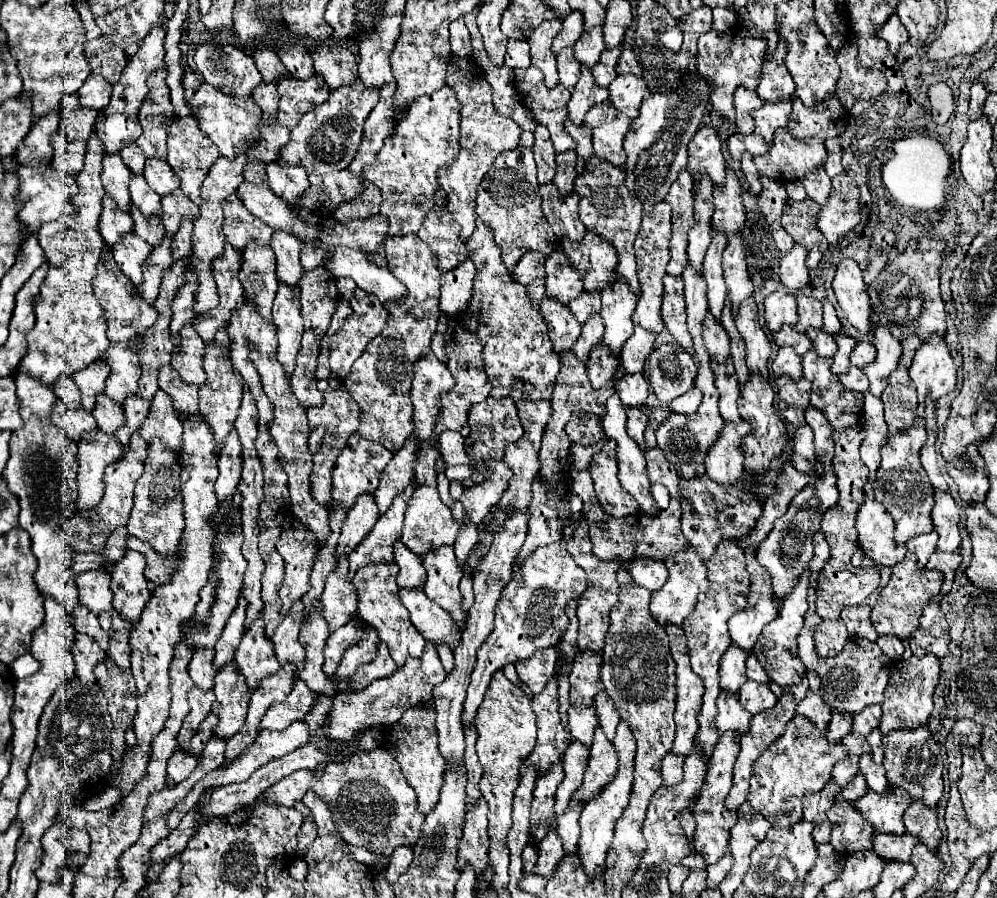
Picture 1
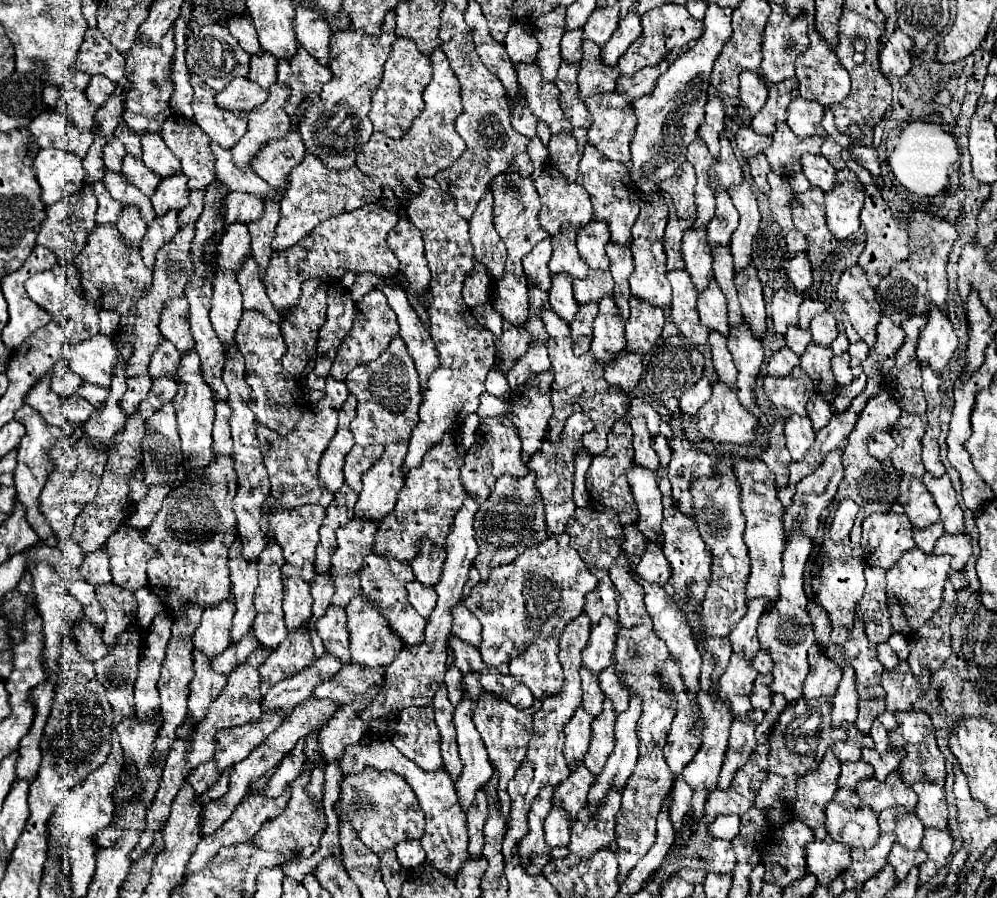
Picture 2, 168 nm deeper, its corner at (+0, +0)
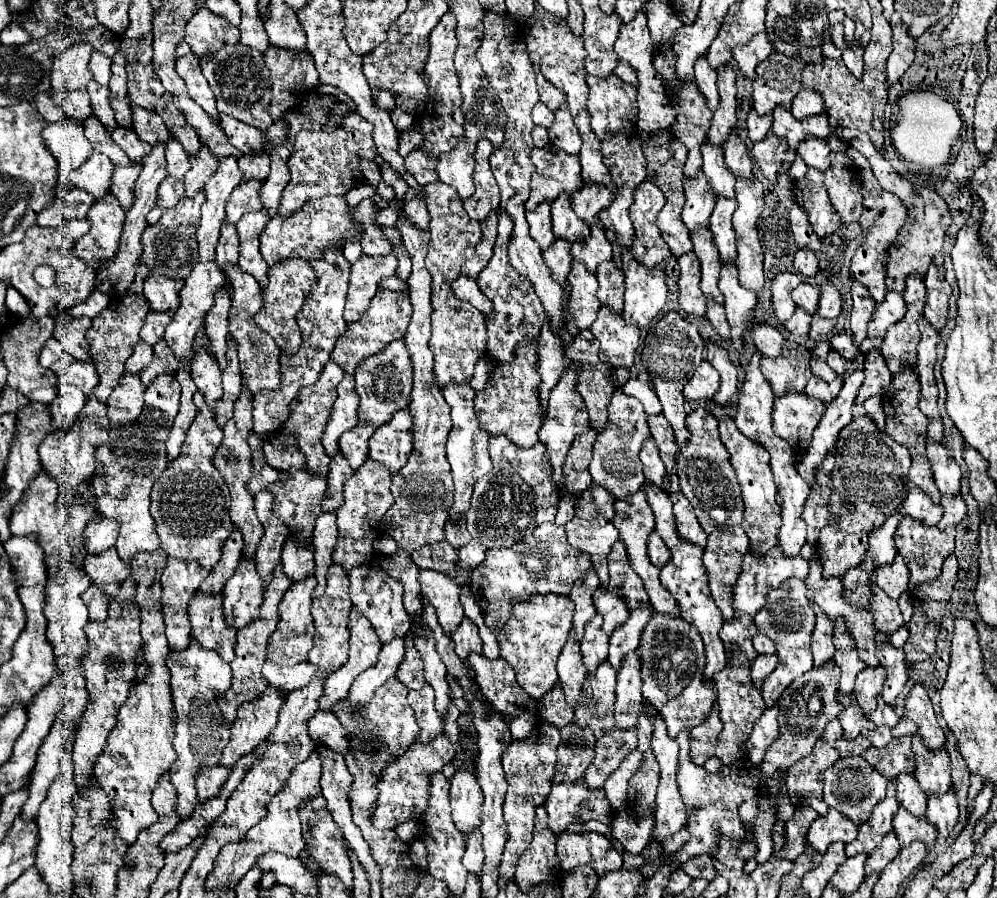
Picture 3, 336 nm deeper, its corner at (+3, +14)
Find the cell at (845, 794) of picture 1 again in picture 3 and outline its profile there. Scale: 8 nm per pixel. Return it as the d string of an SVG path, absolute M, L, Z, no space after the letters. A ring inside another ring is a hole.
M861 736L855 738L855 740L839 738L835 746L839 750L839 756L845 758L845 756L863 756L863 752L867 752L871 748L871 742L869 740L863 740Z

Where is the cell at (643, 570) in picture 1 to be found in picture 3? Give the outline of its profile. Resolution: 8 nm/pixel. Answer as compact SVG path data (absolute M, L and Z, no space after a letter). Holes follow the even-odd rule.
M651 532L649 536L649 542L647 542L647 552L649 552L649 560L655 564L655 566L663 566L667 564L667 560L671 560L671 552L669 548L663 544L663 540L659 540L659 536L655 532Z

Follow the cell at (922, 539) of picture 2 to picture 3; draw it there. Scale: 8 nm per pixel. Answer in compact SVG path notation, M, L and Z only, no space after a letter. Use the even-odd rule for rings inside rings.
M911 488L903 500L903 514L927 526L935 526L943 516L943 508L939 504L933 504L927 494L919 492L919 488Z

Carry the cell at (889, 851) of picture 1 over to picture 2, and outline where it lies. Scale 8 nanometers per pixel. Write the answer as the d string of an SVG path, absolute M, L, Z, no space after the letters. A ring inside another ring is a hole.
M890 808L880 812L880 830L894 832L898 836L898 842L908 850L918 850L924 836L922 822L914 818L914 812L902 808Z

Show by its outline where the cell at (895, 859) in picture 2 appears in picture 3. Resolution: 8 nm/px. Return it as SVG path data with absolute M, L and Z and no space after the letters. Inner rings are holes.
M903 808L895 814L895 820L893 820L893 832L897 834L897 840L901 844L901 848L909 846L911 842L919 840L923 842L925 846L931 846L935 842L935 826L927 824L925 818L923 820L915 820L915 816L907 814Z

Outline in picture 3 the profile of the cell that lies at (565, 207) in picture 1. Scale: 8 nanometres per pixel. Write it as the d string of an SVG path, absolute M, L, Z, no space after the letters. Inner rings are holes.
M533 148L531 162L535 176L531 178L531 194L525 202L527 210L535 210L545 200L557 200L561 192L575 194L583 188L577 156L567 156L567 152L551 148Z

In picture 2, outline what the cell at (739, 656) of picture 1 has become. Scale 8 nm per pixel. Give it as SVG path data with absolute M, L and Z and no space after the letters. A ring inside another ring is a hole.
M754 598L754 602L748 602L746 616L742 618L742 622L738 622L738 626L730 634L732 650L736 654L746 654L748 660L752 660L756 656L756 652L760 650L756 626L758 626L758 618L762 616L764 610L766 610L766 602L762 602L762 598Z

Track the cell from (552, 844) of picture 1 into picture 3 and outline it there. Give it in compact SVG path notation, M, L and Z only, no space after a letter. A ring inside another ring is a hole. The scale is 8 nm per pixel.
M583 778L577 782L553 784L547 800L547 826L555 834L561 834L571 822L599 820L611 824L611 804L603 790L589 790Z

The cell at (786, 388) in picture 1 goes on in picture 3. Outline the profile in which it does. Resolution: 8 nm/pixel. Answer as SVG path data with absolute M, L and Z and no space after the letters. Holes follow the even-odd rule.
M787 340L779 358L761 358L761 372L771 384L775 396L785 396L787 392L803 392L811 378L809 368L809 348L793 340Z

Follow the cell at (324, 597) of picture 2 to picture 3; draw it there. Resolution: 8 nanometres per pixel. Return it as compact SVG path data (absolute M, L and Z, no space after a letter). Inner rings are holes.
M321 514L317 518L313 536L311 536L311 544L313 544L313 552L315 552L315 580L317 586L313 590L313 598L319 598L319 594L325 592L325 576L329 566L333 564L331 554L335 550L335 542L337 542L337 524L335 524L335 514Z

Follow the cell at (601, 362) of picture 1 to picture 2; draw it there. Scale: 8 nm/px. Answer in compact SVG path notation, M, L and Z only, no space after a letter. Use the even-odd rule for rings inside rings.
M608 294L600 300L600 312L594 320L594 340L592 352L600 364L604 364L604 354L612 352L618 354L626 346L624 338L624 322L618 318L618 306L614 296Z

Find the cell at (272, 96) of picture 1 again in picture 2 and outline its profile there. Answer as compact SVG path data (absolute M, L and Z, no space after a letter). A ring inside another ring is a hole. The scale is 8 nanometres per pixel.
M262 52L262 54L252 54L250 56L250 74L248 78L252 82L258 82L264 90L268 90L274 80L276 80L276 58L270 52Z

